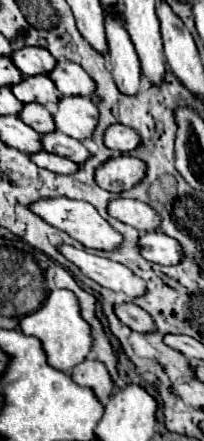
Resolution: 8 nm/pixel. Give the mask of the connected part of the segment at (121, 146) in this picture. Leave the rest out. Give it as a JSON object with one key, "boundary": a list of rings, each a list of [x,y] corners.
{"boundary":[[[112,124],[106,128],[104,132],[104,144],[110,148],[110,150],[118,150],[118,152],[130,152],[138,146],[140,138],[138,134],[128,128],[128,126],[122,126],[122,124]]]}

